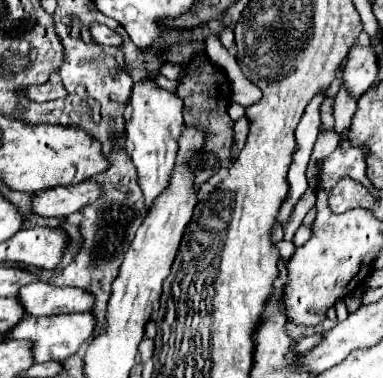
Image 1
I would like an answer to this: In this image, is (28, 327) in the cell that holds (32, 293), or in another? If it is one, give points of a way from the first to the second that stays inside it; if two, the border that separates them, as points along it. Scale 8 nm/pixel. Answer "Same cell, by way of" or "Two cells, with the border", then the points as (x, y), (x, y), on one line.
Two cells, with the border (26, 315), (36, 317), (49, 317), (56, 316), (59, 314), (70, 314), (75, 312), (90, 312)

